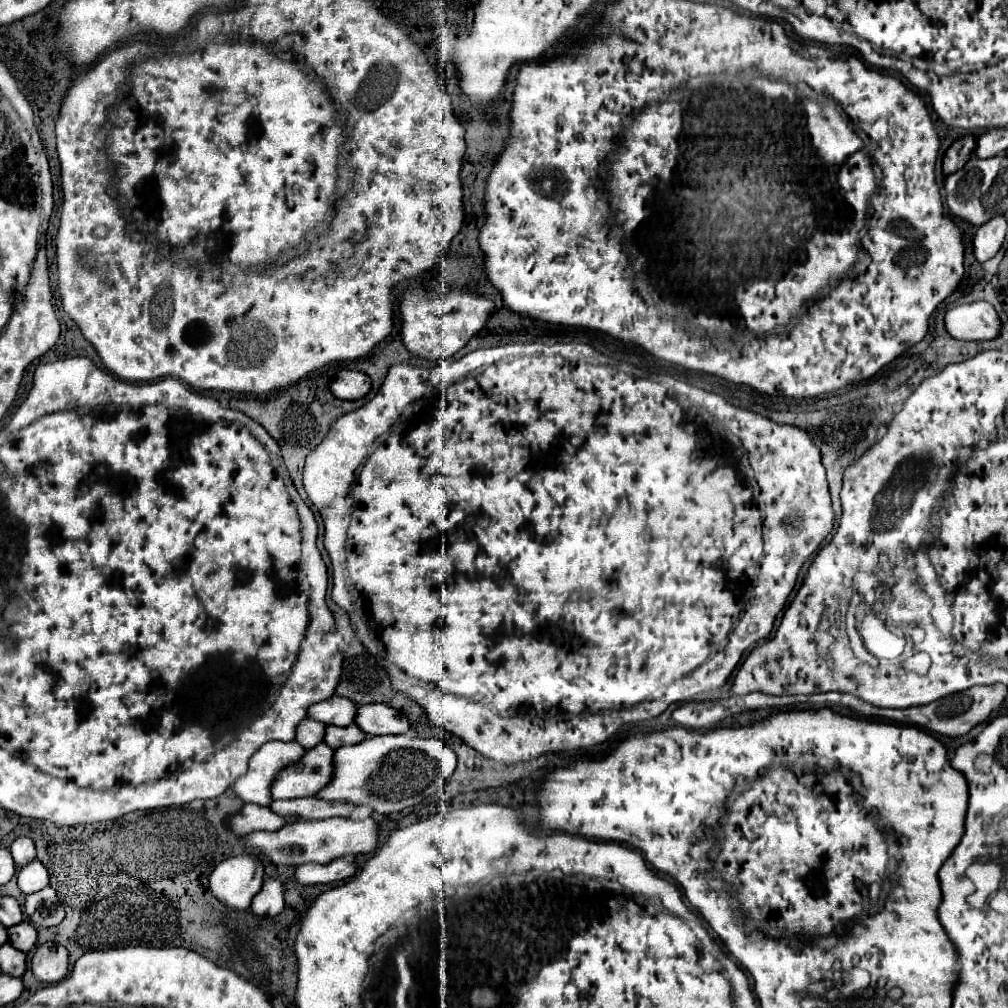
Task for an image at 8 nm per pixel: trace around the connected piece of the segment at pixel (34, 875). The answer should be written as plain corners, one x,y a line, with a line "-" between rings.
38,859
28,863
28,865
24,865
18,871
18,887
20,887
20,891
24,895
36,893
36,891
44,889
46,885
48,885
48,871

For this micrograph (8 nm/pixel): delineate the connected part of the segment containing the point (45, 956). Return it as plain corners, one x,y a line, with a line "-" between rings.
44,943
32,957
32,971
44,983
58,983
68,973
68,951
56,943

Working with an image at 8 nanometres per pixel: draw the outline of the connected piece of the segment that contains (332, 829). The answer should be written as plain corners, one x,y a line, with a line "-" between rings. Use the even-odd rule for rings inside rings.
330,817
322,821
294,821
280,831
258,831
244,837
244,845
258,849
274,865
302,865
302,863
330,863
346,855
372,853
378,845
378,823
374,819
354,821
346,817

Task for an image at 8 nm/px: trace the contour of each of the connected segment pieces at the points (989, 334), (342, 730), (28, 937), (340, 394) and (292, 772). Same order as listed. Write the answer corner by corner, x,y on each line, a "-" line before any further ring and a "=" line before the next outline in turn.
986,301
960,305
946,313
946,329
956,339
990,341
1000,335
1000,327
1002,321
996,309
=
328,725
326,727
326,737
324,741
332,747
332,749
338,749
342,745
356,745
360,741
364,741
368,735
358,727
358,725
348,725
348,727
332,727
=
22,921
20,925
14,925
8,929
8,941
24,953
28,953
36,945
36,939
38,939
36,927
28,921
=
342,371
338,375
338,379
330,385
332,393
338,399
346,399
346,401
354,401
354,399
362,399
366,397
366,393
370,391
370,377
360,373
360,371
=
324,743
308,749
306,757
302,757
296,765
290,765
278,773
278,777
272,783
272,799
296,799
296,797
316,795
332,779
332,773
334,773
332,757
334,757
334,751

